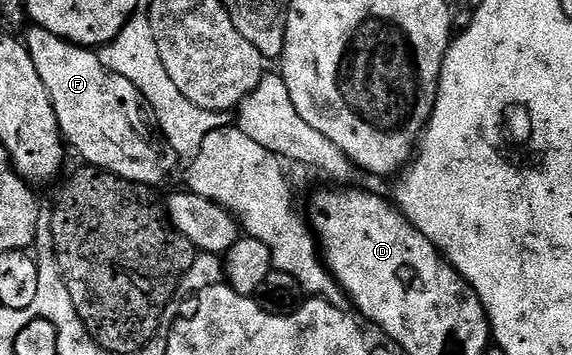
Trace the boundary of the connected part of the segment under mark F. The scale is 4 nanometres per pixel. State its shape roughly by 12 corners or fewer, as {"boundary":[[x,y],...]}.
{"boundary":[[32,25],[22,40],[81,162],[159,186],[178,158],[139,133],[134,83]]}

